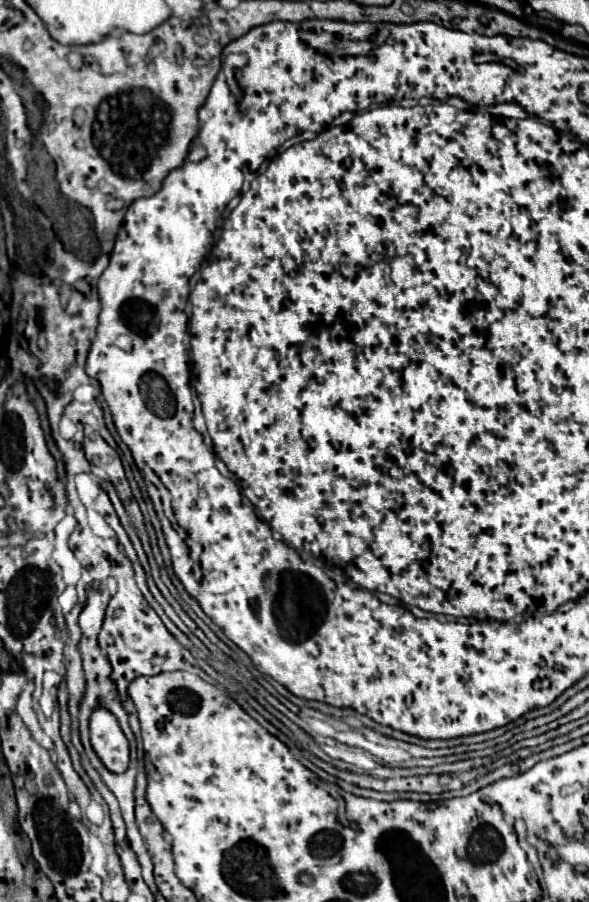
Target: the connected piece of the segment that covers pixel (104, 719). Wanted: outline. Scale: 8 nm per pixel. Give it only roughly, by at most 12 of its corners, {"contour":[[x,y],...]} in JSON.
{"contour":[[97,707],[91,745],[105,767],[129,765],[129,743],[117,719]]}

